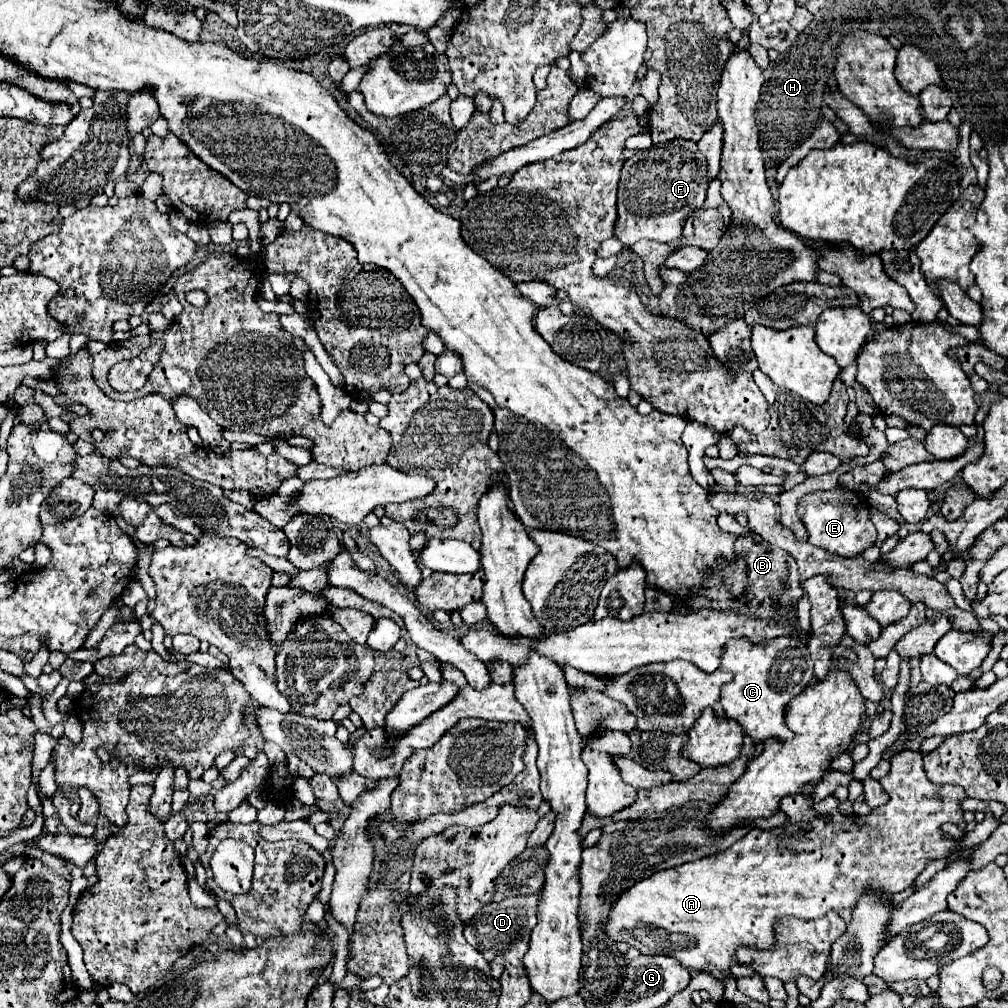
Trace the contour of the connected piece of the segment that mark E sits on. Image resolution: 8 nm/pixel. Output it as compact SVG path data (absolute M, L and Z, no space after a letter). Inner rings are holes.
M845 488L807 494L801 498L799 508L797 508L799 518L803 520L803 524L809 532L809 542L817 548L831 552L831 554L847 556L847 558L859 556L877 538L877 530L871 524L867 510L869 510L867 500L855 496L853 492L849 494Z

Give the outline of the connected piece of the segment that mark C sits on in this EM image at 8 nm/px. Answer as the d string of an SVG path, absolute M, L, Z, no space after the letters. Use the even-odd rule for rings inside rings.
M779 636L779 640L769 640L767 644L751 644L751 640L729 640L723 646L721 668L733 674L733 680L725 684L721 692L725 714L737 720L755 744L767 738L789 740L793 732L783 722L785 706L805 690L809 678L813 676L807 644L791 636ZM801 658L805 658L805 664Z

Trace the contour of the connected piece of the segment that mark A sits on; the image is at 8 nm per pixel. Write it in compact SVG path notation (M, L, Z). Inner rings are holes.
M913 750L897 752L891 758L891 770L885 778L881 778L889 802L871 810L867 816L845 816L839 812L839 802L835 802L833 796L827 796L815 804L813 812L819 812L819 816L811 818L809 822L783 824L771 830L751 828L747 836L743 836L725 852L655 872L647 880L637 882L621 894L609 914L605 932L613 940L627 942L643 954L675 956L675 960L679 960L685 968L693 972L709 972L721 984L725 984L723 974L731 974L731 962L737 960L737 948L745 946L761 952L775 948L777 920L785 916L817 920L831 910L851 912L851 908L855 908L855 900L859 900L859 892L863 892L867 886L891 894L903 892L913 884L913 880L925 870L929 862L945 858L955 850L957 840L943 832L941 826L947 822L963 830L967 826L961 808L961 802L967 798L967 794L955 784L931 784L923 768L923 758L923 752Z

